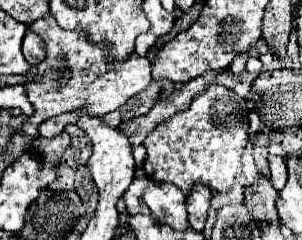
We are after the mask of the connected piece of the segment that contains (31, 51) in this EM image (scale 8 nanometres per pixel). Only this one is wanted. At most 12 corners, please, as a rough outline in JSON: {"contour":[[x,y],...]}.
{"contour":[[28,31],[22,43],[28,63],[38,65],[46,57],[46,45]]}

